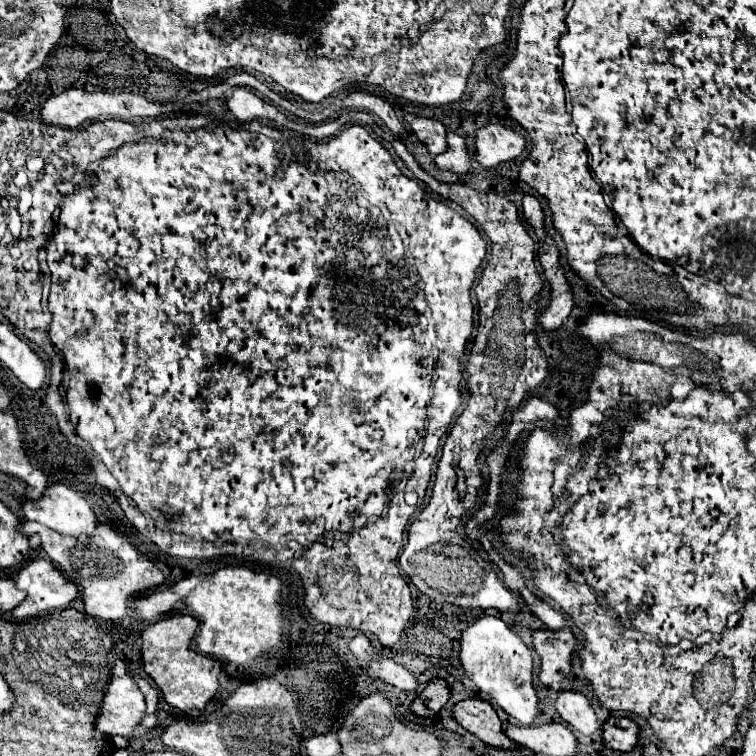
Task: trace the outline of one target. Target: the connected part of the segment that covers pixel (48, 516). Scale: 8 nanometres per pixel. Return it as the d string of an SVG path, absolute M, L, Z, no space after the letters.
M63 483L47 487L41 499L25 503L23 513L27 521L37 521L65 535L93 535L99 525L87 501Z

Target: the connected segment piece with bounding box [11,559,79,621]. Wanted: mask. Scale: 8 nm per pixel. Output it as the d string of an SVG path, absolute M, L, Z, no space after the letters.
M45 559L31 561L27 567L23 567L15 583L27 593L25 601L11 612L17 621L44 615L51 609L69 607L79 593L77 585L65 579L59 569Z

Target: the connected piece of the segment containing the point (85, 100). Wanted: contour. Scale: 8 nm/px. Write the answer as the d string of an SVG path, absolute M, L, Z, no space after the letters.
M65 89L59 95L53 95L45 101L41 111L45 123L53 123L65 129L77 129L85 121L105 121L105 119L121 119L121 121L147 121L167 115L167 105L153 103L139 93L111 93L111 91L95 91L89 93L85 89Z

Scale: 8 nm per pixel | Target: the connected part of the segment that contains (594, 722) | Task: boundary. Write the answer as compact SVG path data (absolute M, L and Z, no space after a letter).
M563 691L555 701L555 709L573 729L581 731L583 735L593 735L603 729L591 701L579 691Z

